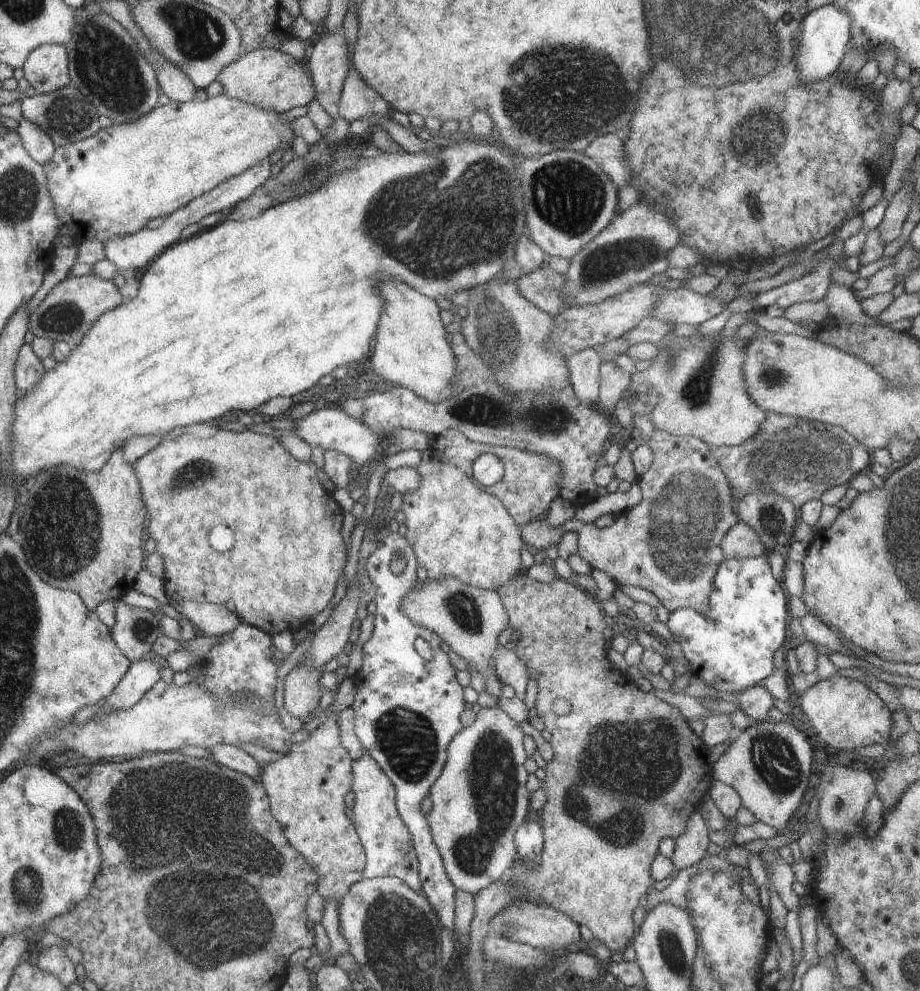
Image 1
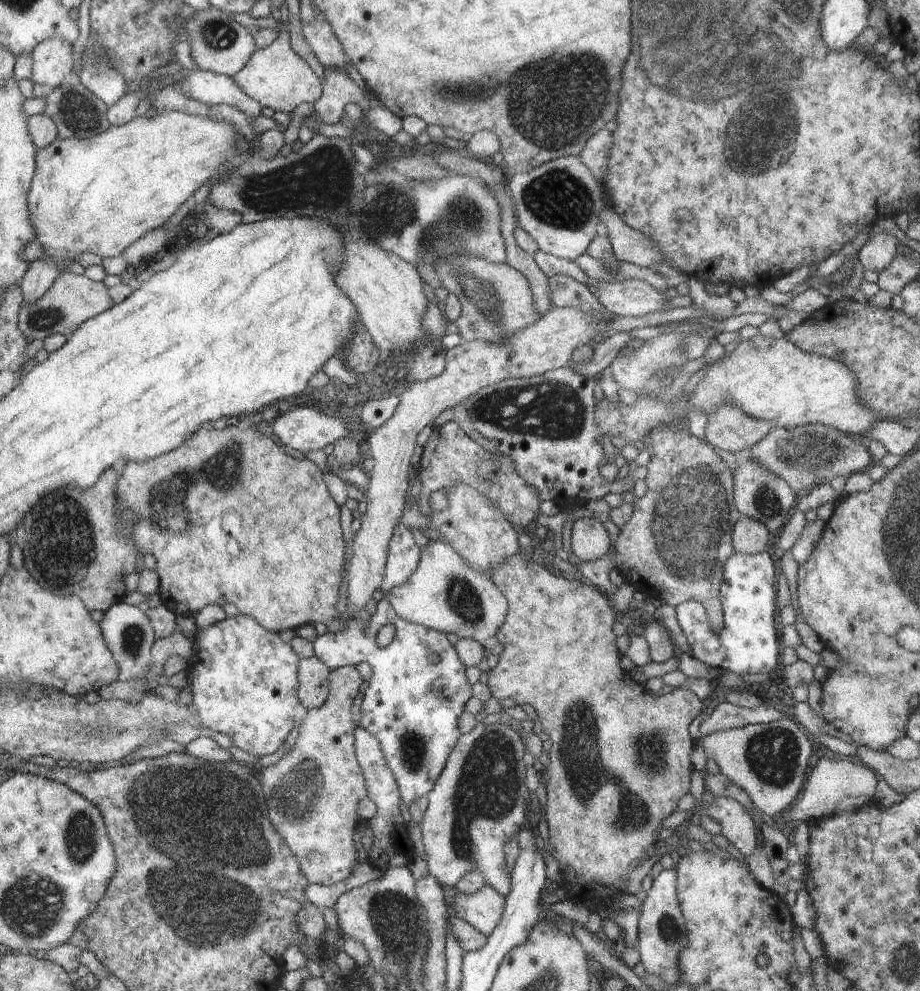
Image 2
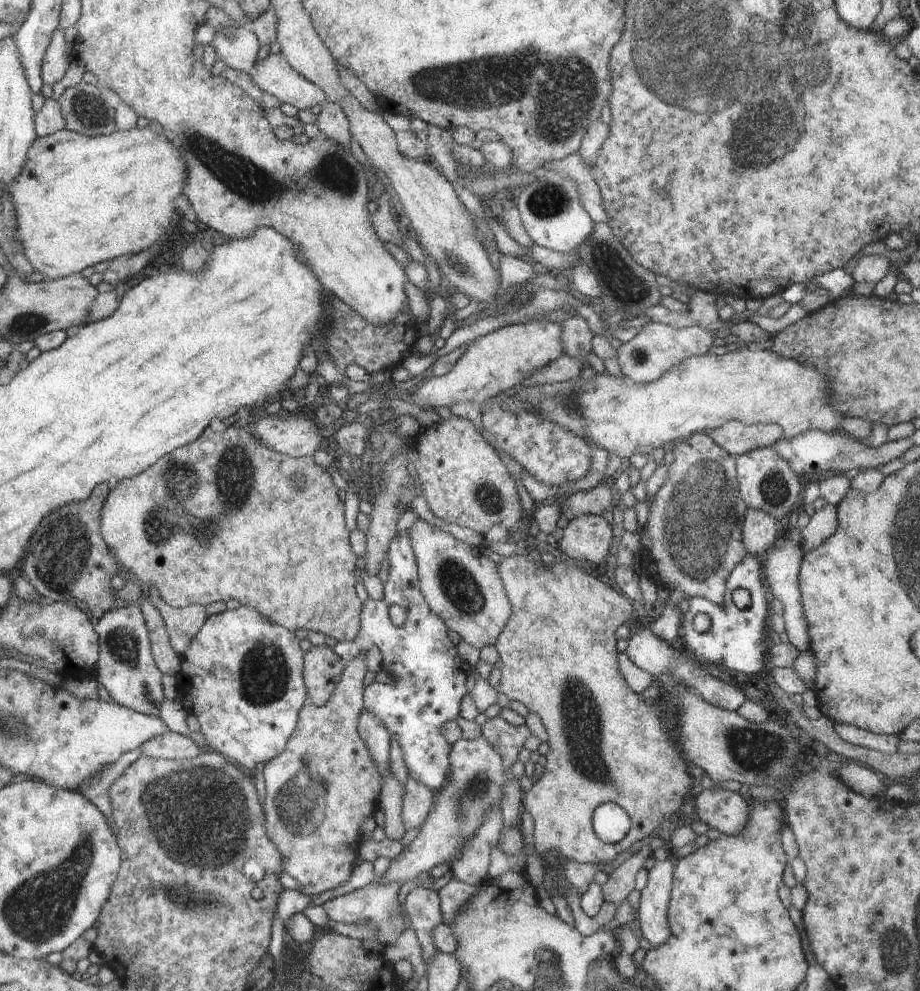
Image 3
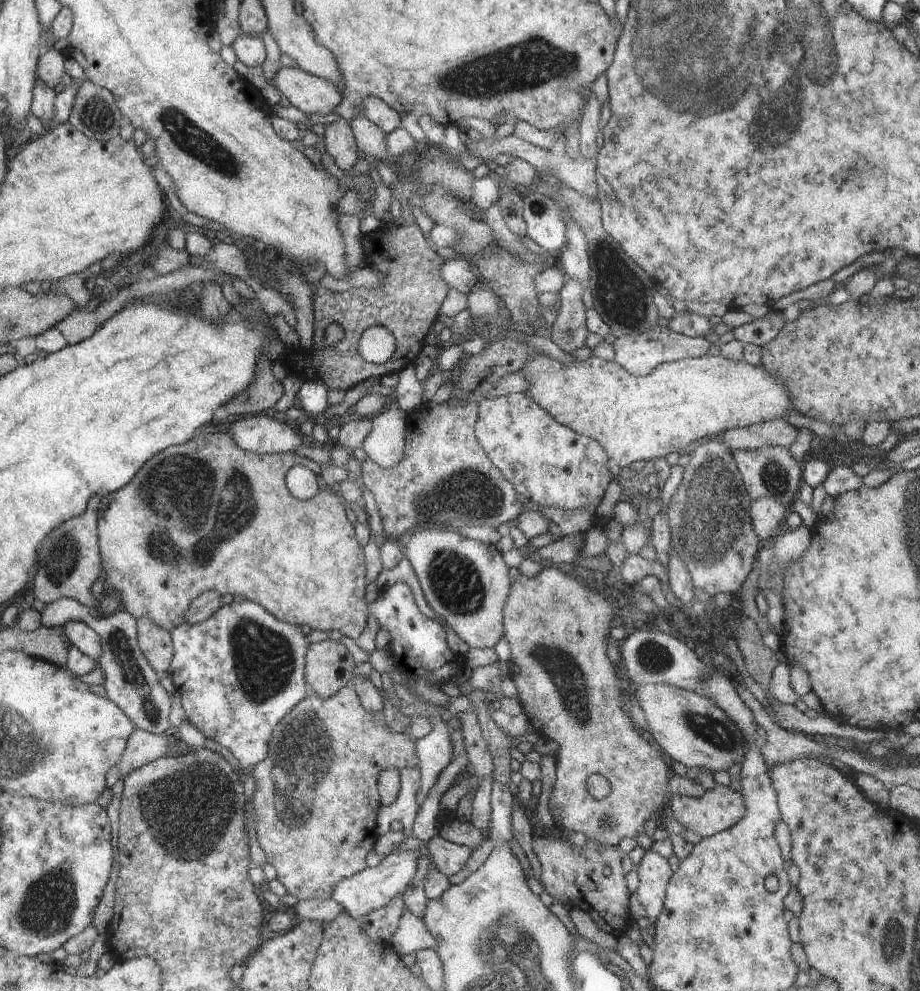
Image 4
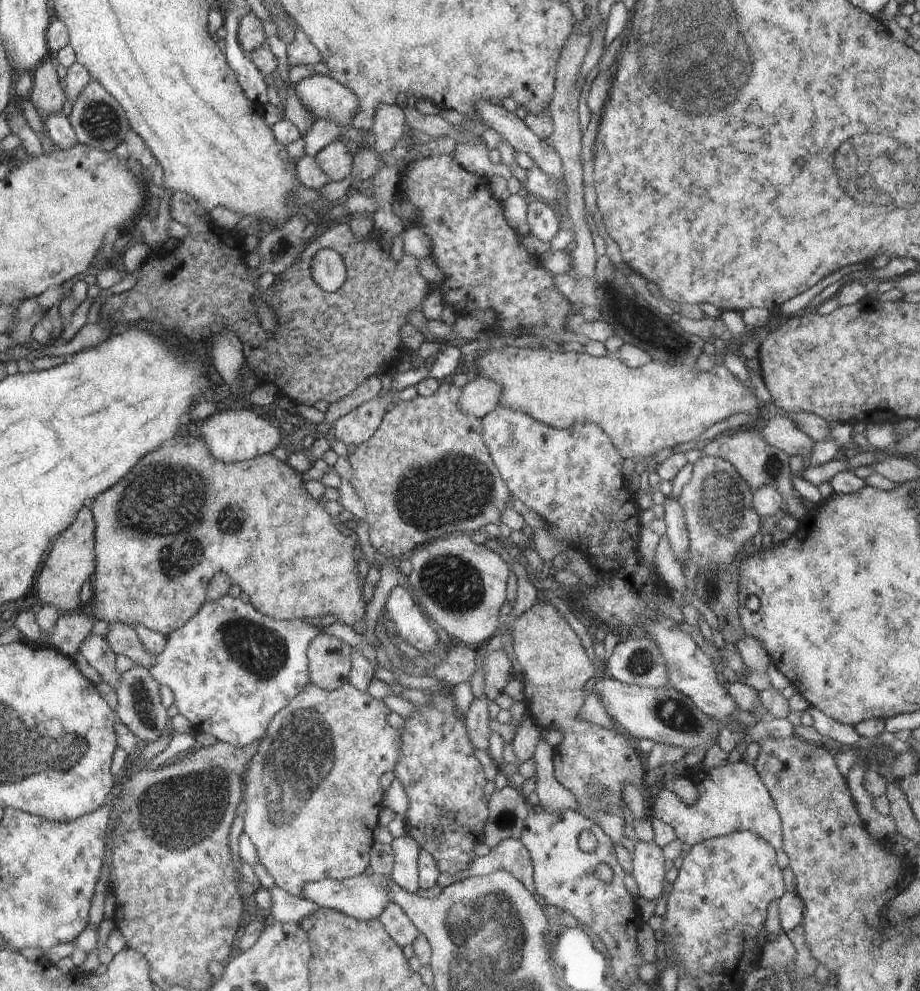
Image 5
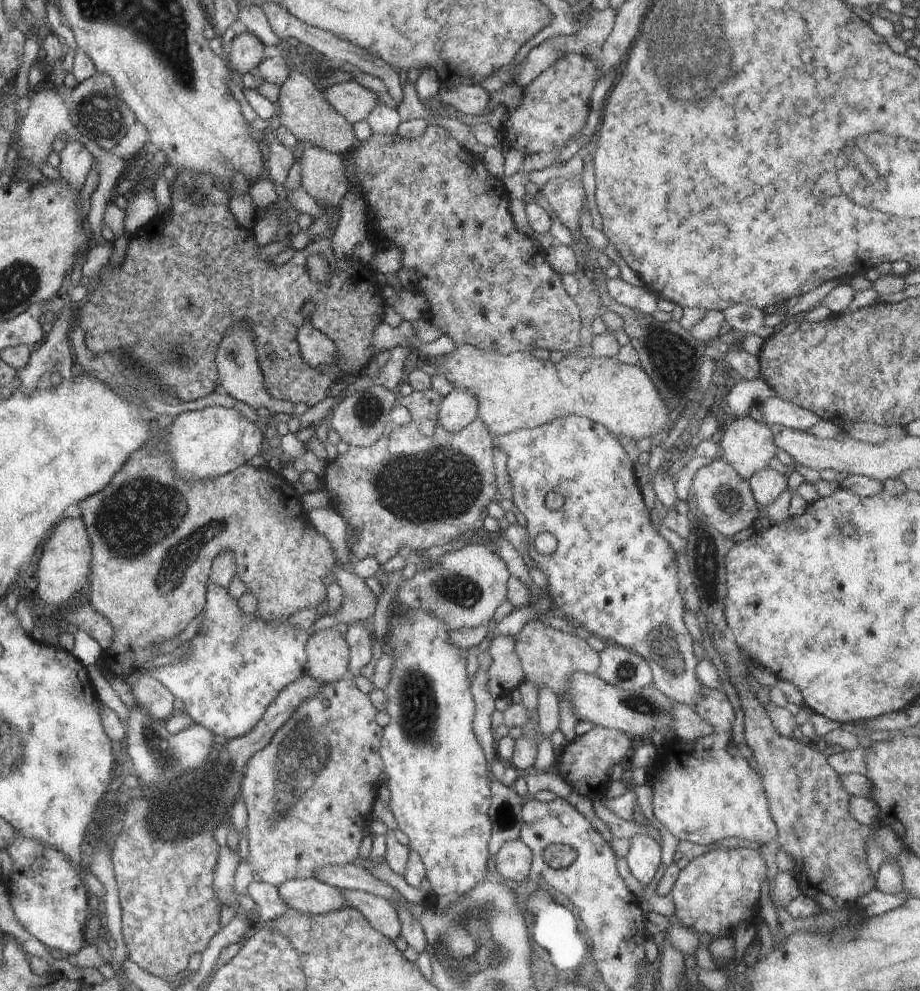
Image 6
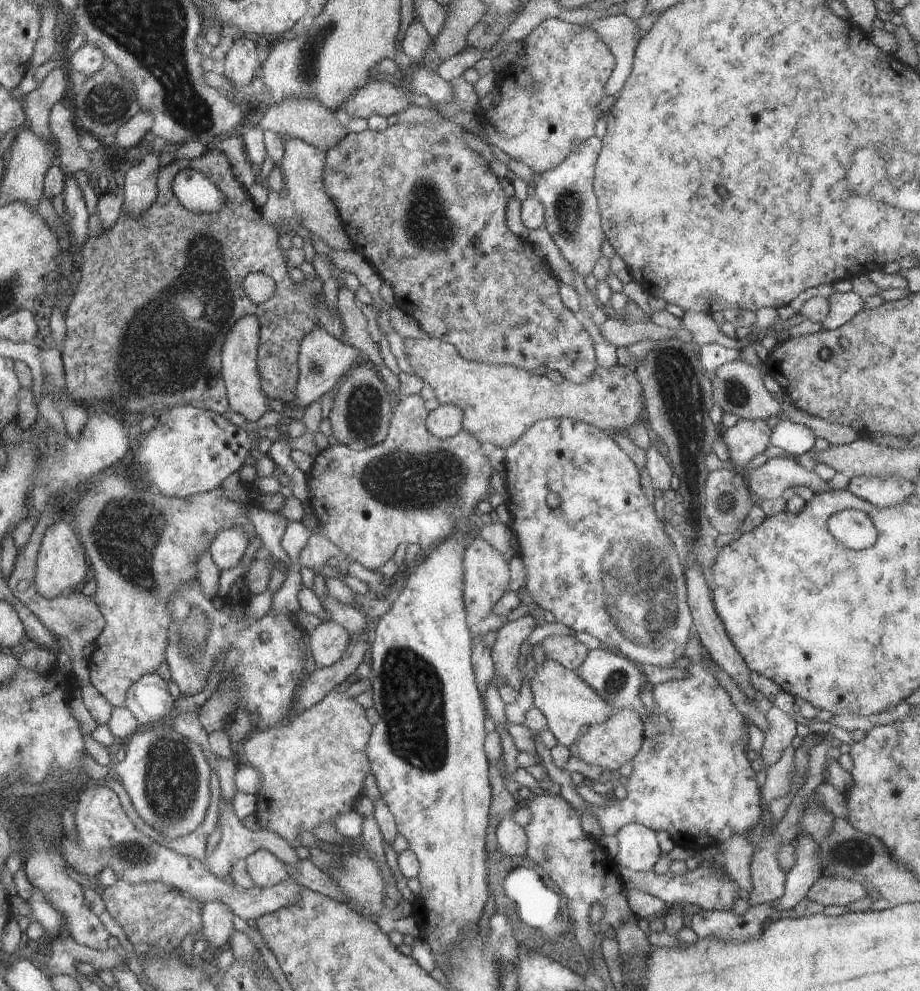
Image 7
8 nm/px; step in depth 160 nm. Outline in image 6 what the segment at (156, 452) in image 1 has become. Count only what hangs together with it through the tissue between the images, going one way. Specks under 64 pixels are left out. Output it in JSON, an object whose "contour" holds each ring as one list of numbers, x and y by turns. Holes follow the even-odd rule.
{"contour":[[167,452,158,454,158,458,156,456,144,456,144,458,138,458,138,460,126,462,112,477,110,484,106,488,78,503,78,508,80,508,82,514,80,518,84,521,92,551,92,591,87,596,87,601,95,611,98,611,104,618,110,621,115,632,111,642,112,645,107,649,103,649,101,657,97,660,98,664,111,663,113,669,110,670,109,674,122,680,126,680,136,670,146,671,141,663,154,658,155,654,151,647,153,645,160,645,168,639,176,639,184,628,190,624,190,621,205,609,204,596,207,591,211,562,218,553,225,550,229,550,234,555,238,578,246,584,248,592,252,592,256,596,258,600,256,612,263,621,275,618,281,618,281,620,286,621,291,614,298,612,298,610,316,607,327,596,327,587,322,582,322,578,328,572,331,572,338,565,338,562,334,558,330,543,326,540,326,537,322,536,310,524,307,515,301,509,299,498,300,495,296,493,291,483,286,481,280,473,269,467,256,468,240,465,236,470,222,476,217,476,215,479,187,481,177,474,177,471,173,468,173,459]]}

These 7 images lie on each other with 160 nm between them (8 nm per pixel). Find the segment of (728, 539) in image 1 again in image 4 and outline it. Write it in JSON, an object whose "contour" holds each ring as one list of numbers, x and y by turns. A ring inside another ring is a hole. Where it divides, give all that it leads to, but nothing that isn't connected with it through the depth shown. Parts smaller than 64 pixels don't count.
{"contour":[[762,497,753,500,750,505,750,518,759,540,766,540,779,534,778,526,788,515,790,508,776,498]]}

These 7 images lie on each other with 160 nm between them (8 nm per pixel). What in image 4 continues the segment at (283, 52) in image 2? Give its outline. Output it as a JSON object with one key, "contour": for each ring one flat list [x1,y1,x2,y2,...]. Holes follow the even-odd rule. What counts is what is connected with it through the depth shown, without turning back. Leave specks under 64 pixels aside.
{"contour":[[283,67,275,74,275,88,284,94,307,116,319,119,324,114,335,112,341,104,342,95,330,81,314,76,298,67]]}

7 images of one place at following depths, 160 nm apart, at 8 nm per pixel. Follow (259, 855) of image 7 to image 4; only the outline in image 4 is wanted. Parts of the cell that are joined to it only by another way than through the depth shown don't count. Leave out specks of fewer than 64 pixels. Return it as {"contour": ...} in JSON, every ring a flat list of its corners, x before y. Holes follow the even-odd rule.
{"contour":[[351,685,341,688,334,696,320,698,316,693,303,698,286,716,274,727,271,738,269,755,258,763,253,770,255,790,253,799,250,802,251,813,254,818,254,828,256,829,256,840,260,848,264,851,266,860,274,865,277,872,277,879,284,884,287,894,296,896,299,900,310,899,330,899,334,886,343,878,354,876,357,872,364,870,366,865,366,855,370,850,377,848,380,835,376,832,377,810,381,805,377,789,378,774,387,770,402,770,416,768,419,760,415,751,416,738,408,732,391,732,384,721,382,714,373,715,369,713,360,702,357,692]]}

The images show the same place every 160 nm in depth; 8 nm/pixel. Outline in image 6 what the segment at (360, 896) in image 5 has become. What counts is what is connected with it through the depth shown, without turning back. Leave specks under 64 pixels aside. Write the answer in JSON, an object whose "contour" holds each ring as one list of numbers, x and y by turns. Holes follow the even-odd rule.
{"contour":[[314,877,295,878,283,882,277,889,288,908,298,912,319,915,350,907,342,898,340,889,321,883]]}

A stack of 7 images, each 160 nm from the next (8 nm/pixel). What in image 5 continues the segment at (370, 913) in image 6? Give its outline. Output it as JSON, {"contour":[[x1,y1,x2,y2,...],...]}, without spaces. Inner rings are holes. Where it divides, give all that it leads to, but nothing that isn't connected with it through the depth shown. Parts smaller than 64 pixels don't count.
{"contour":[[392,902,385,906,383,913,377,919,383,924,384,930,401,949,404,946,408,946,408,944,412,944,417,934,420,933,403,911,403,908]]}

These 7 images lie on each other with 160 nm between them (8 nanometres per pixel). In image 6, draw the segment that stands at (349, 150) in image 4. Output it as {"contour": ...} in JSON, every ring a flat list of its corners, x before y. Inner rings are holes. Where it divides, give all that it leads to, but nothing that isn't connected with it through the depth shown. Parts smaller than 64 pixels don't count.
{"contour":[[311,145,299,158,304,190,327,211,338,213,349,186,343,173,344,156]]}

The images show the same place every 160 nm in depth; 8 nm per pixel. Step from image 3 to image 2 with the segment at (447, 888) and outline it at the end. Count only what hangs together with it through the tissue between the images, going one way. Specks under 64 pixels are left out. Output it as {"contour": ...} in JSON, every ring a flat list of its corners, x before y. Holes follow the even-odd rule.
{"contour":[[488,883,470,894,462,894,457,889,449,906,452,916,465,920,485,937,490,936,500,922,504,909,505,898]]}

